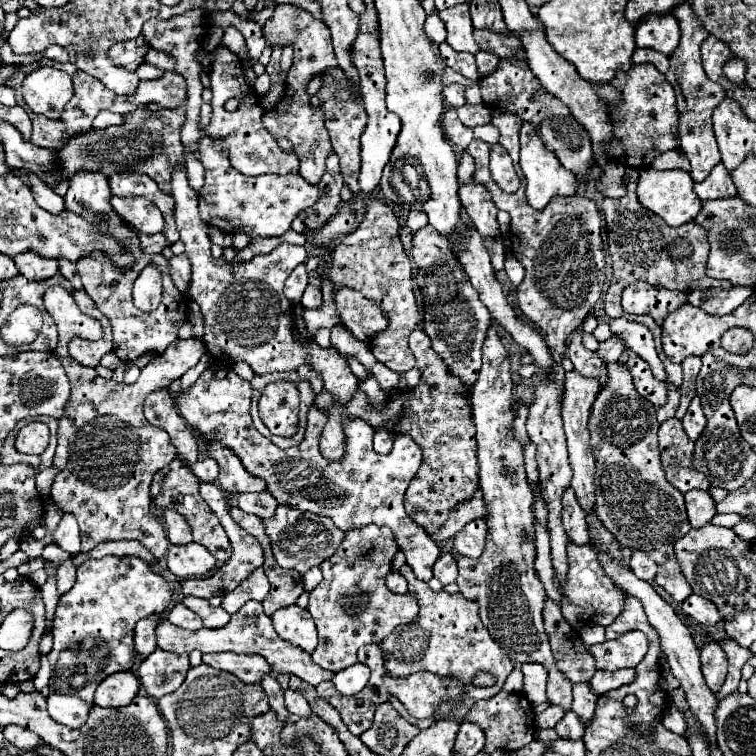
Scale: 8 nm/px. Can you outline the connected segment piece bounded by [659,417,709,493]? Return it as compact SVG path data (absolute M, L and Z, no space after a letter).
M667 419L659 427L659 447L661 447L661 463L667 473L669 483L687 493L691 489L709 489L709 479L691 467L693 447L695 443L687 437L679 419Z

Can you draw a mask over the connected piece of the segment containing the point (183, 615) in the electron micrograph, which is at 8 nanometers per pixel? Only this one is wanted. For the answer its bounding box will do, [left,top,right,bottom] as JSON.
[167,603,203,629]

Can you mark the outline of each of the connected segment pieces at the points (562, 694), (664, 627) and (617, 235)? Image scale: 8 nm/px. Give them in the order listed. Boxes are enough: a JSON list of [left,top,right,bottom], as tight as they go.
[[457,325,571,711],[587,513,715,739],[601,181,731,387]]

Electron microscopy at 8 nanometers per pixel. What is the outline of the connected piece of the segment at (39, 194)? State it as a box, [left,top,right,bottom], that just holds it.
[27,173,65,215]

